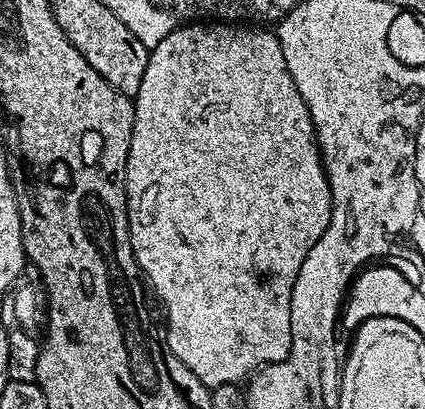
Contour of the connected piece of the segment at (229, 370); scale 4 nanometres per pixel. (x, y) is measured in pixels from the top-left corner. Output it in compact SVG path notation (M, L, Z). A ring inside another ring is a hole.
M185 22L174 27L173 32L159 42L159 46L149 49L143 83L132 101L135 122L125 167L129 237L137 267L141 269L152 295L154 292L165 307L164 343L172 359L177 359L192 379L203 382L208 388L224 384L240 385L265 365L278 364L287 358L291 350L291 290L295 286L295 278L299 278L303 258L307 258L311 246L315 246L315 242L329 231L333 195L325 177L326 166L321 161L317 131L311 122L307 102L303 102L291 78L291 70L287 70L287 58L283 58L283 46L276 35L261 26L238 26L233 22Z

